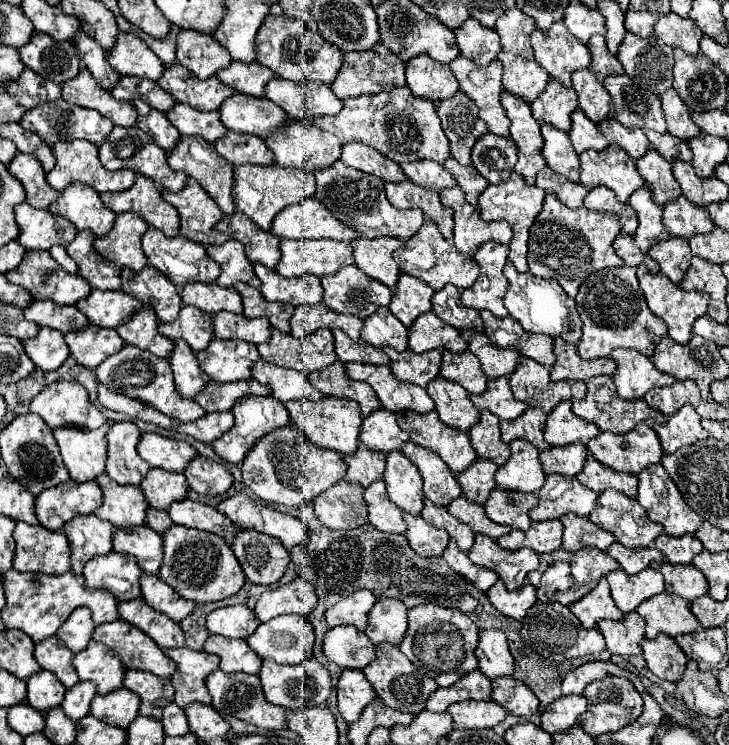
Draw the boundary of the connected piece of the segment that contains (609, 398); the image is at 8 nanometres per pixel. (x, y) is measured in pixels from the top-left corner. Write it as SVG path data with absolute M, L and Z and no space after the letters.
M594 376L586 382L588 386L588 394L584 400L572 400L572 412L582 418L582 420L588 420L592 424L596 424L602 432L614 432L614 434L626 434L630 432L638 422L642 420L656 420L658 424L664 424L666 422L666 416L654 408L650 408L644 400L622 400L618 394L616 394L616 386L612 382L612 378L608 376Z

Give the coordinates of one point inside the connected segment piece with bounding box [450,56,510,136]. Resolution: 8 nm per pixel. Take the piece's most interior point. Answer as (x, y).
(481, 83)

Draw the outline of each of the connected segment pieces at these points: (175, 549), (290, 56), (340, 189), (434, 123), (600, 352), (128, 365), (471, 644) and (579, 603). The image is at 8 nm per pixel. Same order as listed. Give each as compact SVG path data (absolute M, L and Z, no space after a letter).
M172 524L166 534L162 534L162 540L164 562L158 576L166 584L170 584L182 598L194 600L196 604L206 604L234 596L244 586L246 576L236 556L230 552L230 546L222 542L220 536Z
M268 14L256 34L256 60L268 66L278 78L290 78L294 82L322 82L330 84L342 66L342 52L326 42L318 32L310 30L304 22L288 16Z
M336 160L332 166L316 170L316 194L318 198L340 222L358 230L364 238L394 236L398 240L408 240L424 222L422 210L396 210L384 192L384 182L372 174L354 170Z
M406 86L386 90L382 94L346 98L344 108L338 114L314 118L314 124L336 134L340 142L358 140L362 144L368 144L378 152L390 156L398 164L424 158L444 164L444 160L450 156L450 144L442 132L436 104L426 98L414 96Z
M630 266L606 268L590 274L580 286L576 306L584 322L578 354L588 360L608 356L614 348L634 348L644 356L652 356L656 344L668 332L666 322L650 312L636 280L636 268Z
M124 344L120 352L116 352L114 356L110 356L106 362L102 362L96 370L96 378L100 384L104 384L108 390L124 394L128 398L134 400L142 400L148 406L154 406L156 410L160 410L162 414L180 420L180 422L192 422L202 418L206 412L192 400L186 400L178 394L176 386L174 386L174 378L172 378L172 370L166 358L158 358L154 354L150 354L148 350L140 350L136 346Z
M428 602L408 610L408 632L398 648L416 668L422 668L430 678L434 678L440 688L446 688L478 668L474 654L476 646L478 626L474 626L474 622L464 612Z
M606 578L598 580L598 586L588 592L586 596L582 596L580 600L576 600L574 604L570 604L572 614L582 622L584 628L592 628L596 626L596 620L608 618L608 620L618 620L624 614L616 608L612 596L610 596L610 588Z

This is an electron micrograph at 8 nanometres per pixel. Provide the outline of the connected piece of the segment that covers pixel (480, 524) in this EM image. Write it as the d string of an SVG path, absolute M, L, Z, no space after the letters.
M466 496L456 498L456 500L448 506L448 512L450 512L454 518L462 520L464 524L468 524L476 534L486 534L486 536L490 536L490 538L494 538L494 540L512 530L510 526L492 522L492 520L486 516L484 506L466 500Z

